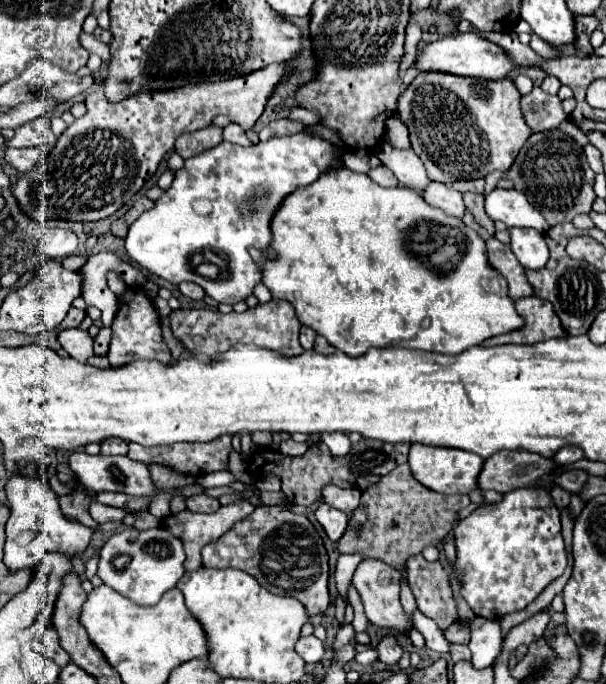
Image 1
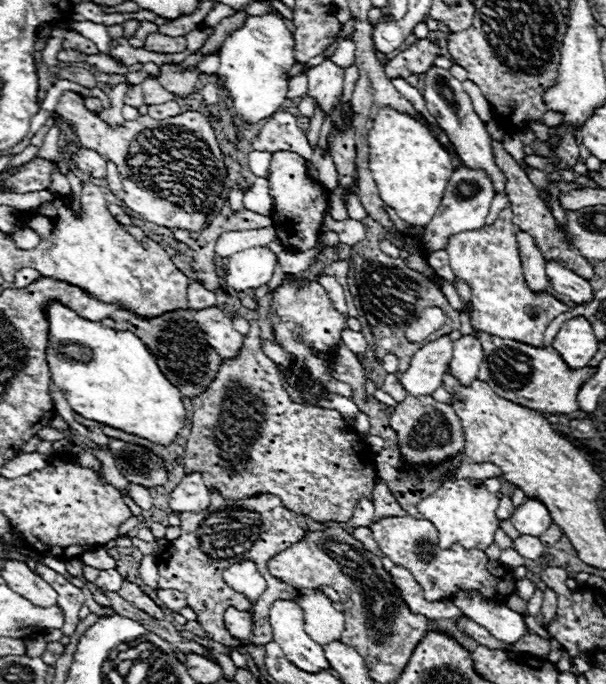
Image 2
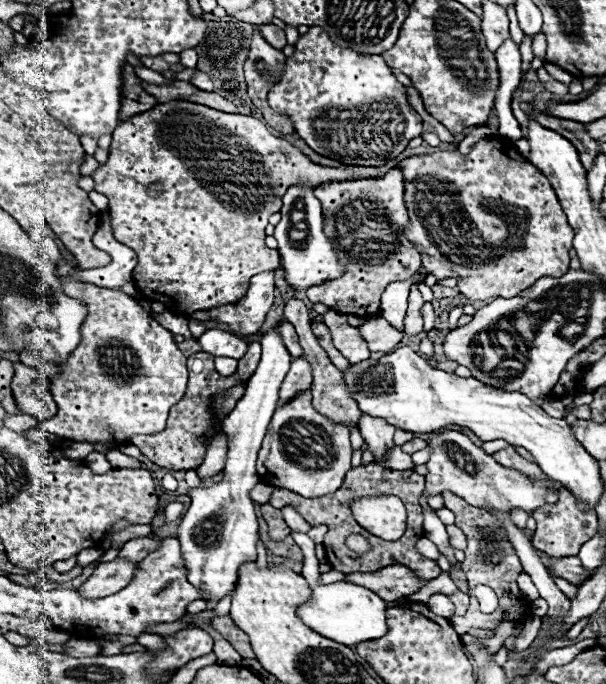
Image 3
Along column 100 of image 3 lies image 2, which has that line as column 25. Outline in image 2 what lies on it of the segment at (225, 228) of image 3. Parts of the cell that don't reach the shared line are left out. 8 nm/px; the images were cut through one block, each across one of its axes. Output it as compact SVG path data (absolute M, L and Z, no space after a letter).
M34 158L22 168L18 168L18 172L12 174L8 180L4 180L2 188L6 188L8 192L20 192L20 194L50 190L52 170L54 170L54 164L50 160Z

